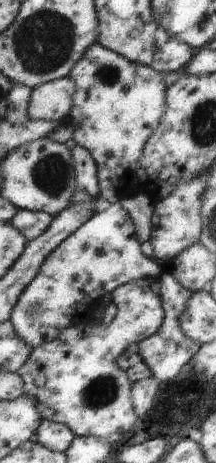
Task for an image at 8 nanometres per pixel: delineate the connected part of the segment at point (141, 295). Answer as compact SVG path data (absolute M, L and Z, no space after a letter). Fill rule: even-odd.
M158 279L132 281L115 288L111 294L117 313L109 325L100 324L96 328L69 326L54 340L34 347L26 362L17 370L23 380L25 395L36 403L42 419L66 424L76 437L96 437L109 445L120 442L138 417L132 404L130 379L127 372L116 364L116 359L131 342L139 342L153 335L163 325L165 318Z

